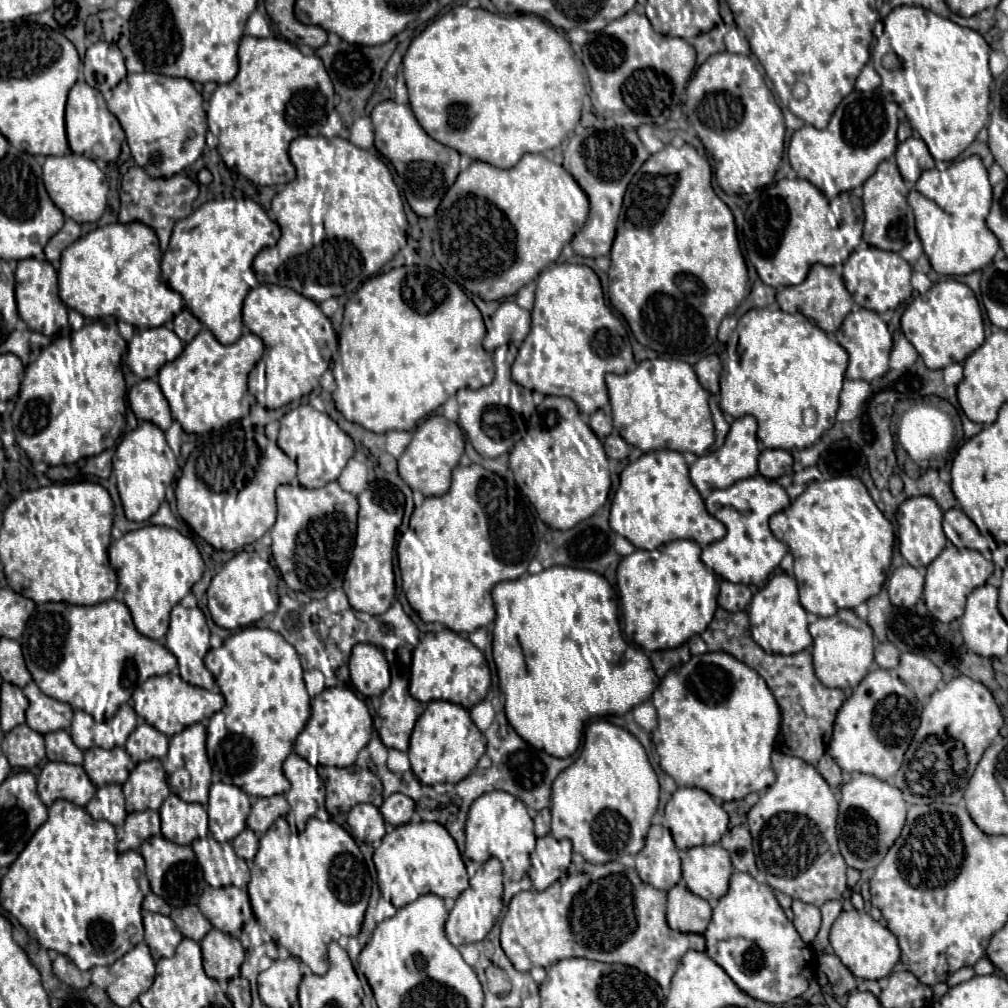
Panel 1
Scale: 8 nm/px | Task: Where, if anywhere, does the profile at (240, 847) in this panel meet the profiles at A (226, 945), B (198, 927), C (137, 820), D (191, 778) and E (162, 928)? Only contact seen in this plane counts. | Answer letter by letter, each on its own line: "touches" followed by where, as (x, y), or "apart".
A: apart
B: apart
C: apart
D: apart
E: apart

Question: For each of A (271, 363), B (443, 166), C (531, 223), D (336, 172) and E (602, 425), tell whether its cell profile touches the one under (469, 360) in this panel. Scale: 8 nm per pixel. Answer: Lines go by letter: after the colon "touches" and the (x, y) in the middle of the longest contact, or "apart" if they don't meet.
A: touches (338, 343)
B: apart
C: touches (453, 280)
D: touches (362, 284)
E: apart

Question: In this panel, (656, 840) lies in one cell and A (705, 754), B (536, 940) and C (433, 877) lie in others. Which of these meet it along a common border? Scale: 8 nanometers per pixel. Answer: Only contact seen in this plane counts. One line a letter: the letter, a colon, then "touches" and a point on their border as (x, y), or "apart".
A: apart
B: touches (647, 882)
C: apart

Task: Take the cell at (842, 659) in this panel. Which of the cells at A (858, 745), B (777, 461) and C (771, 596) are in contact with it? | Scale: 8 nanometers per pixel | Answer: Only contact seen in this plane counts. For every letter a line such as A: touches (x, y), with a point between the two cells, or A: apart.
A: touches (862, 680)
B: apart
C: touches (810, 634)

